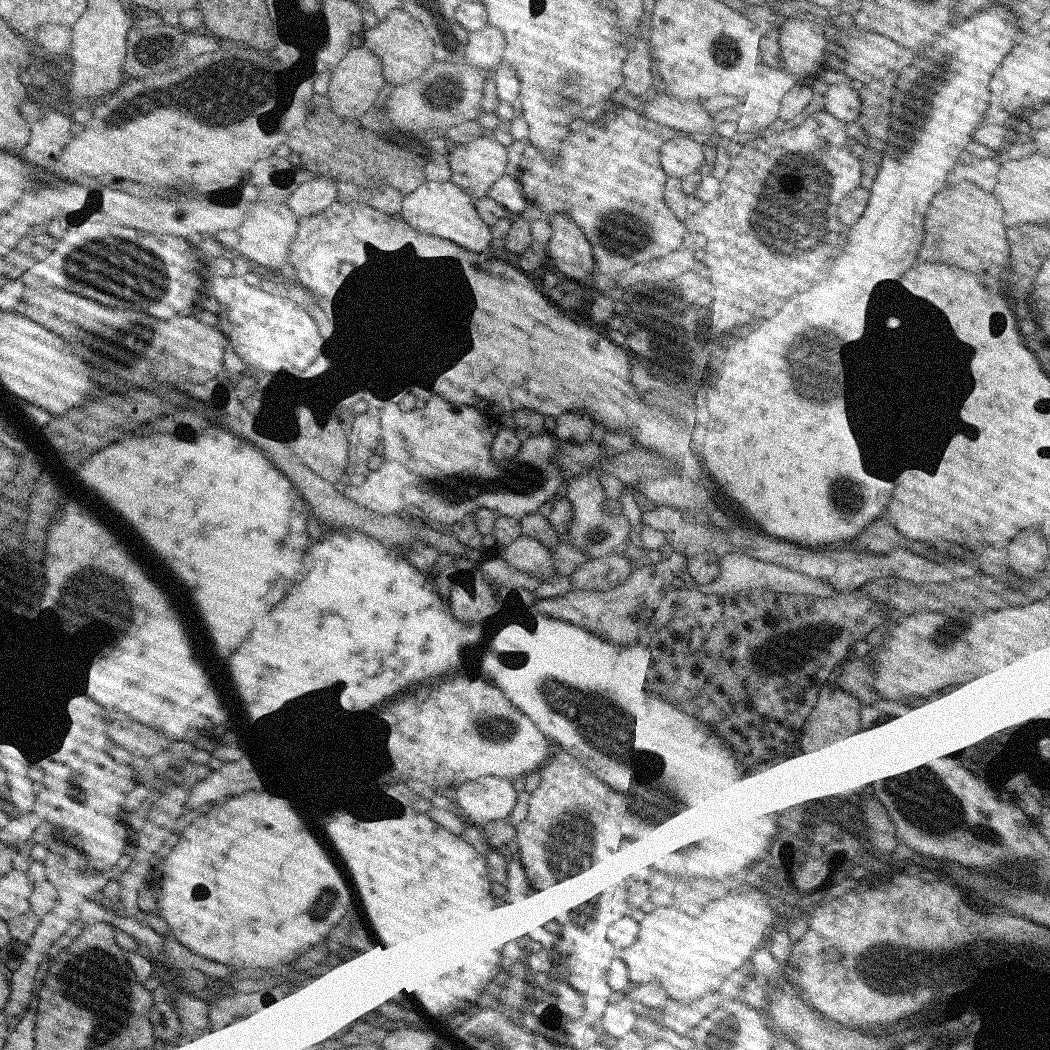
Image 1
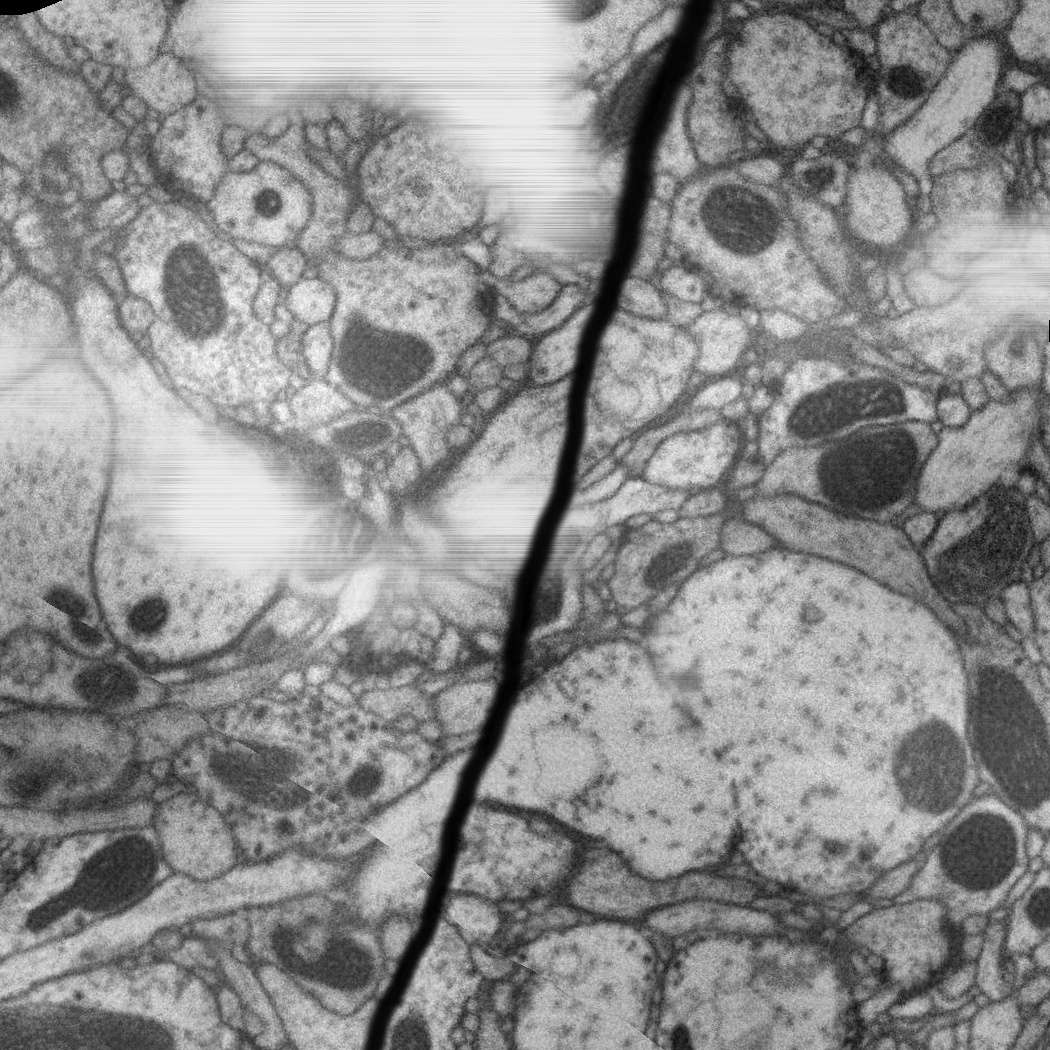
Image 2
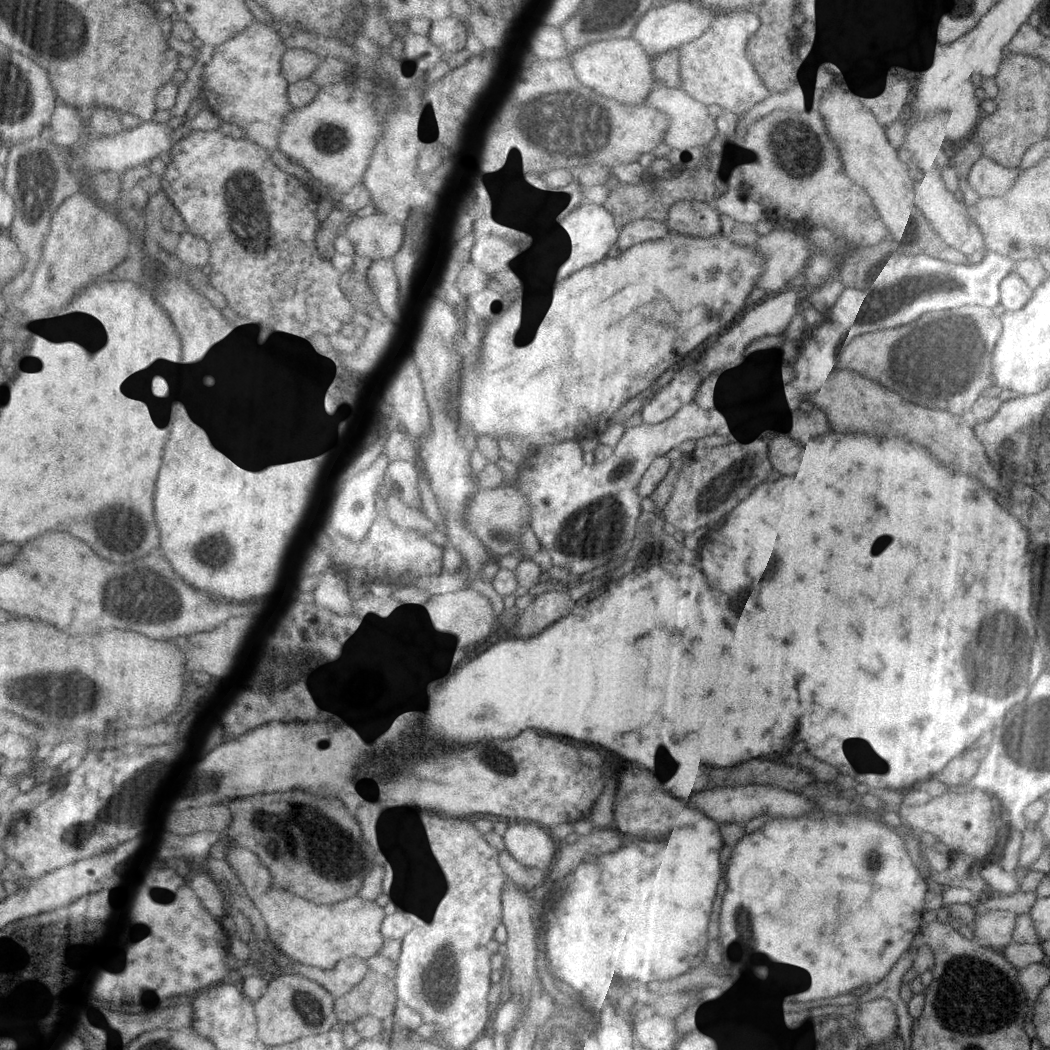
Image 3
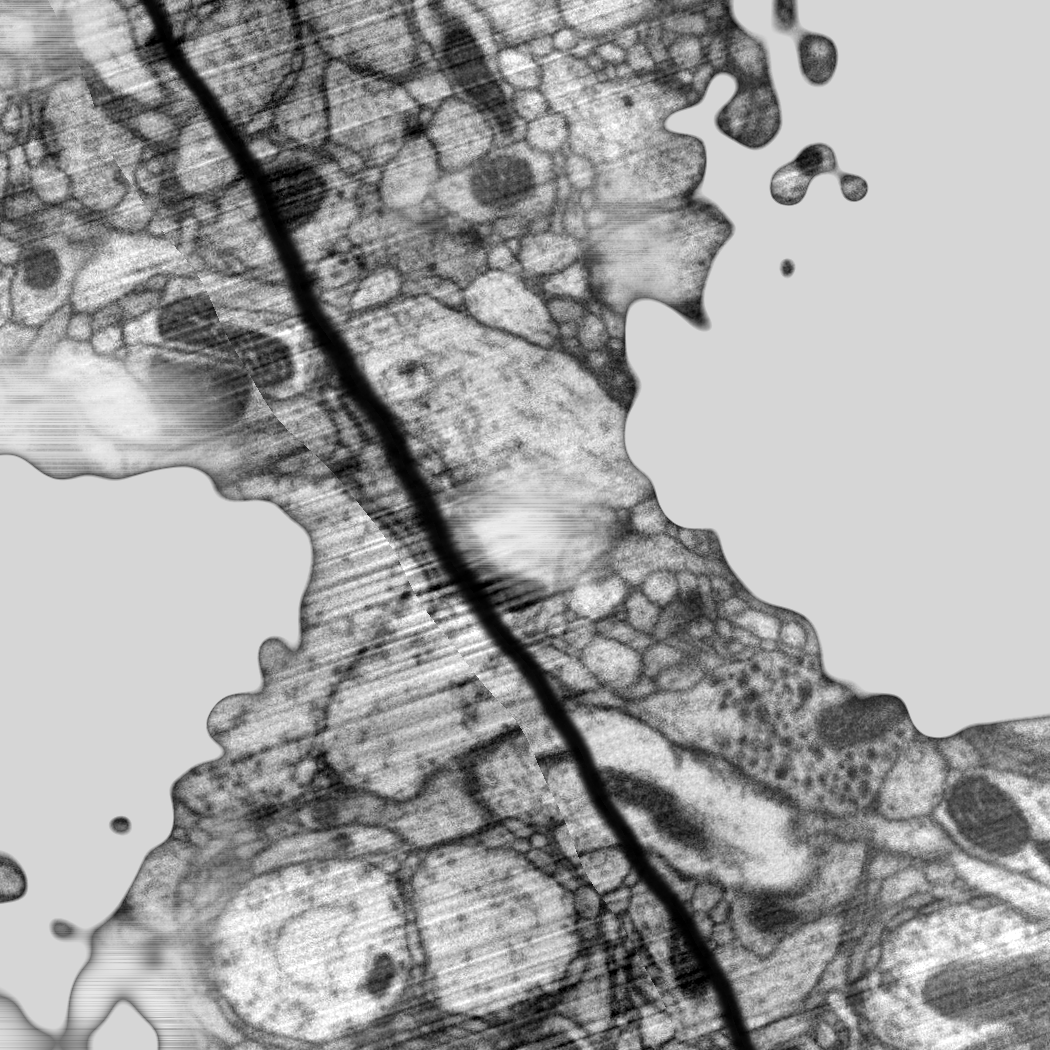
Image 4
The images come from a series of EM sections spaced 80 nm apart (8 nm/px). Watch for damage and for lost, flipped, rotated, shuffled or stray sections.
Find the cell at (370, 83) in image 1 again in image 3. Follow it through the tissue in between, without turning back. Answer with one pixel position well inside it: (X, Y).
(691, 127)

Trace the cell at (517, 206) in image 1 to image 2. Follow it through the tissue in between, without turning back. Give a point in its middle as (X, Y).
(569, 299)

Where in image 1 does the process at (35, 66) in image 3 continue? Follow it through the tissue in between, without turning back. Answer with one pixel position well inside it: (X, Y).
(1037, 67)

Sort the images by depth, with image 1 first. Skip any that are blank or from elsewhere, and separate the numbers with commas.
1, 4, 2, 3

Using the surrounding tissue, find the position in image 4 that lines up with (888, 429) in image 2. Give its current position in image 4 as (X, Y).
(172, 353)

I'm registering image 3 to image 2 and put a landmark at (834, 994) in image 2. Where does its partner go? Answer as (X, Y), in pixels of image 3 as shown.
(894, 879)

